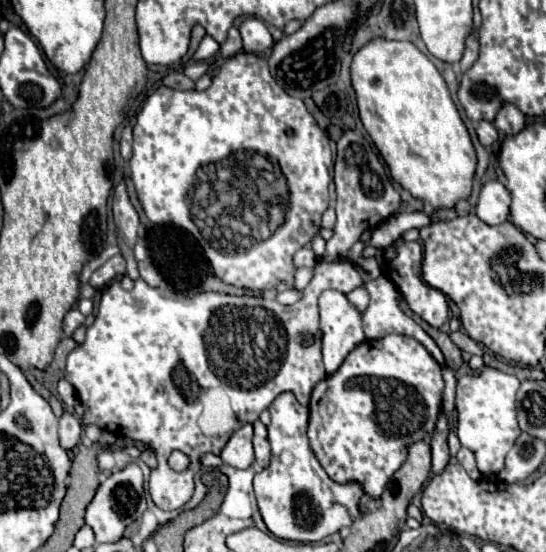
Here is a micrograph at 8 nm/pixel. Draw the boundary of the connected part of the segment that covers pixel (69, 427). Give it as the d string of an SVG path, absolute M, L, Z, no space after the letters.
M65 412L59 420L59 442L65 450L71 450L79 444L81 440L81 432L83 432L83 424L81 420L71 414L71 412Z

